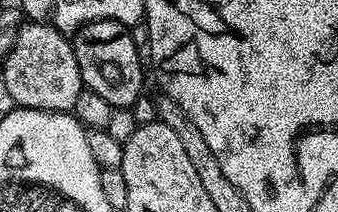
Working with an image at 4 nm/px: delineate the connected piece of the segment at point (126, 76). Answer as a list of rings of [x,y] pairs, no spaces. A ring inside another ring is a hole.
[[[95,20],[80,26],[71,41],[75,60],[79,64],[81,84],[84,89],[95,92],[115,108],[131,108],[141,93],[145,74],[141,71],[143,54],[137,51],[137,42],[123,24],[115,20]]]

